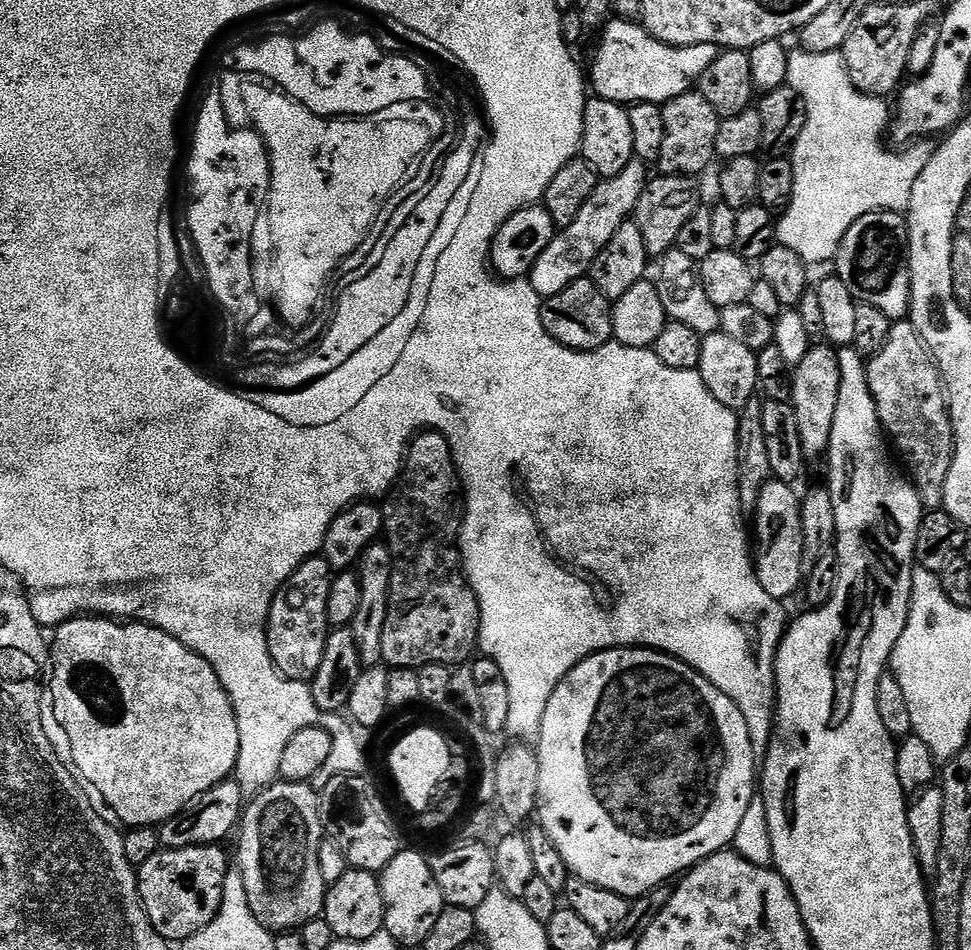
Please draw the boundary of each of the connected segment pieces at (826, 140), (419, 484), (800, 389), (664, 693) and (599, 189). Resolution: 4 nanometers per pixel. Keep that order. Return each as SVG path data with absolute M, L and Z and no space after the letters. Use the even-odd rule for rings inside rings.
M803 50L789 51L787 87L793 88L804 104L804 125L790 149L794 190L792 200L776 224L776 240L794 250L794 254L798 254L805 264L815 266L827 260L828 263L835 261L846 230L850 230L858 218L871 212L903 213L908 209L914 182L918 182L922 170L926 170L934 144L931 139L921 138L903 150L889 147L886 143L886 129L890 124L889 105L887 108L881 97L868 96L856 89L840 52L814 54Z
M425 430L416 433L412 437L404 466L400 470L400 479L392 486L383 501L384 509L384 531L386 543L392 555L392 573L390 574L390 602L386 610L386 626L382 626L382 661L389 669L413 668L419 670L422 666L431 664L446 664L449 666L460 666L473 659L480 642L480 603L474 594L472 585L468 583L467 575L462 567L460 559L460 526L464 519L464 485L460 478L460 472L456 468L456 462L452 458L450 442L441 432Z
M813 343L808 352L791 369L791 406L798 422L798 438L801 439L805 461L812 462L825 455L830 446L830 434L834 430L834 410L838 410L840 389L840 357L835 347L827 343Z
M611 648L596 652L574 666L574 670L570 670L570 674L566 674L564 681L554 690L546 706L546 714L540 723L538 755L540 769L536 807L539 827L543 828L558 854L562 854L569 873L575 879L602 886L602 890L614 890L614 894L629 898L644 896L655 888L667 885L667 880L675 881L708 856L725 851L735 841L742 817L758 792L758 758L752 749L750 730L746 726L746 718L742 718L742 710L738 710L738 706L734 706L734 702L730 702L718 686L711 684L689 664L655 648Z
M634 158L628 163L626 170L622 170L622 174L614 174L597 183L594 194L590 194L586 206L578 210L578 218L574 218L570 226L559 229L550 246L546 246L542 254L538 254L530 279L540 297L562 294L566 286L570 286L576 280L585 279L591 273L594 258L598 258L606 242L610 242L610 238L618 234L618 226L626 223L635 213L644 187L650 179L648 168L649 165L645 161Z

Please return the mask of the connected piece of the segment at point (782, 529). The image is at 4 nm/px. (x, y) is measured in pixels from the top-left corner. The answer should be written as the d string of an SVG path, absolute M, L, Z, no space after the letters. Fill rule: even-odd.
M771 479L762 492L758 494L758 502L754 519L756 519L756 532L754 528L754 571L762 590L770 594L770 598L781 602L787 601L787 596L792 596L801 591L802 581L805 579L806 570L802 566L802 518L800 517L801 497L796 496L797 489L790 484L783 484L781 480Z

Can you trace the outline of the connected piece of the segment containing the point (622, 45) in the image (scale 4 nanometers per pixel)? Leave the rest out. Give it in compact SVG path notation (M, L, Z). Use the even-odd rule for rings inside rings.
M612 18L600 36L600 45L596 48L596 57L592 60L590 88L597 97L615 104L631 106L634 104L665 105L669 100L693 91L694 85L706 66L718 58L721 49L714 44L698 46L670 46L658 42L639 23L628 18Z

